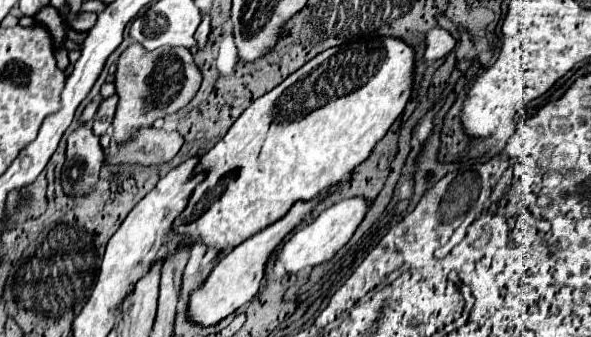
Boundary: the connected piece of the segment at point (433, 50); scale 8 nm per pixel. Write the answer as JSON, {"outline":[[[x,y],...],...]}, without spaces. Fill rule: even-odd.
{"outline":[[[434,27],[426,33],[426,49],[424,49],[424,59],[430,63],[430,61],[436,61],[436,59],[442,59],[446,57],[452,49],[456,47],[456,41],[454,37],[440,29],[440,27]]]}

